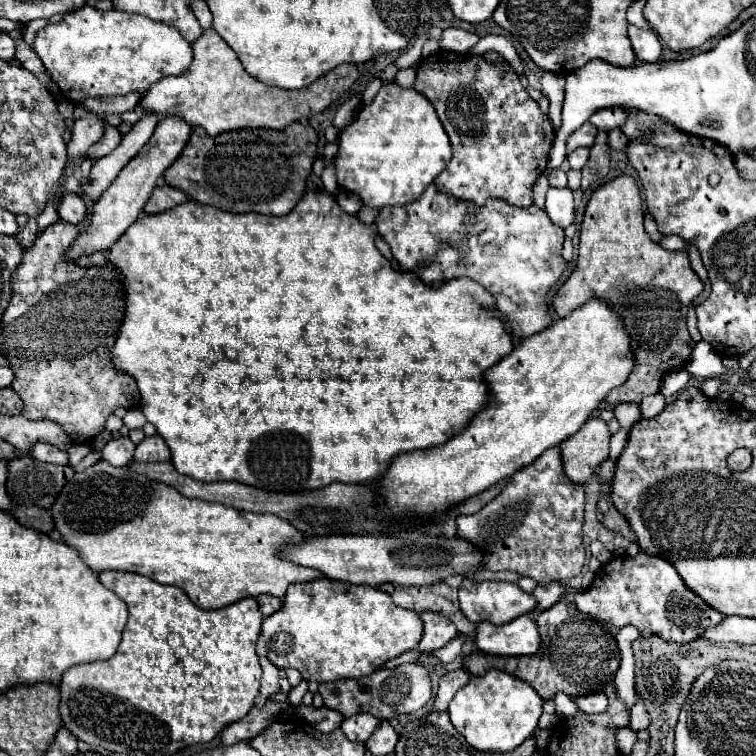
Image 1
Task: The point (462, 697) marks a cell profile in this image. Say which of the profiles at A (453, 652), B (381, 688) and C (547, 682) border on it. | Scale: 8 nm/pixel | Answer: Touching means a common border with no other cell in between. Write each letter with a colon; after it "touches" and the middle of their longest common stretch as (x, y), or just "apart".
A: apart
B: apart
C: touches (513, 676)

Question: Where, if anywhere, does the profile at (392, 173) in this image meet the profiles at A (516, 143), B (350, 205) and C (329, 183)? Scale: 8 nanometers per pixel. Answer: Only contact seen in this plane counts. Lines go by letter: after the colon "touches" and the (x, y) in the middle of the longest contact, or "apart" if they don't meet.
A: touches (441, 124)
B: touches (353, 194)
C: touches (335, 175)

